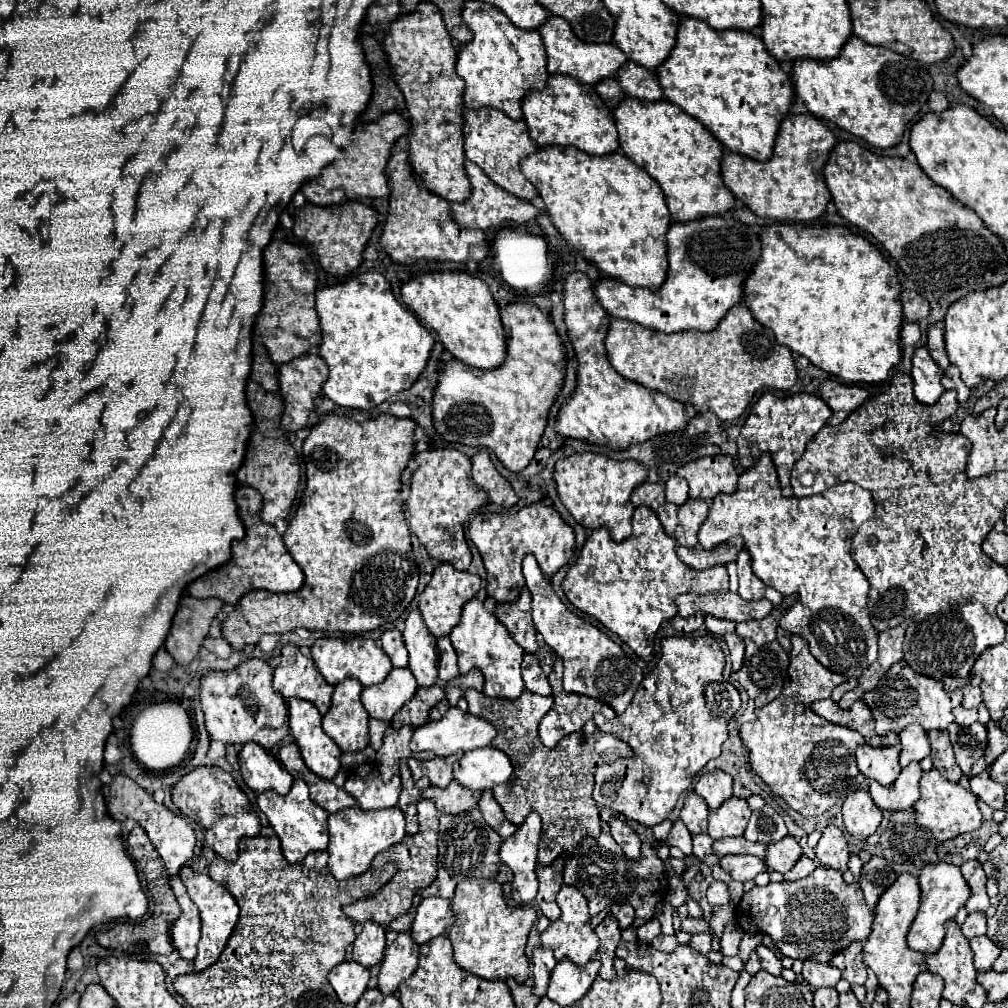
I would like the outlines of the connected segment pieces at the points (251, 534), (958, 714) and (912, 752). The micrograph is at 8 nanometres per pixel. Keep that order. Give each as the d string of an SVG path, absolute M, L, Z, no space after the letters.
M239 485L235 489L235 503L237 503L237 515L239 515L241 523L245 525L245 537L231 545L229 563L191 581L187 585L187 593L191 597L199 597L199 599L217 597L227 605L237 605L237 601L253 589L267 589L271 593L289 593L289 591L299 589L303 585L303 571L289 555L277 529L273 525L267 525L261 521L261 517L259 517L261 495L251 487Z
M959 705L959 707L955 707L953 715L955 715L955 723L959 723L963 727L969 727L969 725L973 725L977 721L977 709L975 707L973 709L965 709L965 707Z
M911 723L911 727L903 729L903 733L901 733L901 747L903 747L901 749L901 757L899 757L901 767L909 765L911 761L921 761L931 751L929 749L929 741L927 741L927 733L917 723Z

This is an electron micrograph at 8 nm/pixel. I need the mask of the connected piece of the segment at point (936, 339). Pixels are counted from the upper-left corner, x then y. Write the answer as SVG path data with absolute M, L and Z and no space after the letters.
M929 325L929 329L927 329L927 349L929 349L933 361L941 369L949 367L949 359L947 359L947 353L945 353L945 337L943 337L943 329L941 327Z

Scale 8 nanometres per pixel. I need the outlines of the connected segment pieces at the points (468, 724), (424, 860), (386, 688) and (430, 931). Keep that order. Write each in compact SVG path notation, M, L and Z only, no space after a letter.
M451 707L439 721L427 721L423 727L417 727L411 737L411 749L413 751L433 751L439 757L453 755L457 751L471 751L477 747L485 747L491 743L491 739L497 735L495 727L487 723L481 717L475 717L471 713L463 713L457 707Z
M421 799L417 803L419 811L419 831L415 835L407 835L403 841L399 841L395 847L389 847L387 851L379 853L373 861L375 863L387 863L395 861L397 863L397 873L391 877L391 883L385 883L373 897L355 901L347 907L343 907L343 913L351 917L355 923L365 923L367 919L389 925L395 917L407 913L411 907L411 899L417 893L417 889L423 889L433 883L437 877L437 835L439 835L439 813L435 811L435 805L431 799Z
M407 667L391 669L385 681L363 689L361 703L369 717L391 721L391 717L415 695L417 687L419 685Z
M427 897L417 907L411 933L415 943L423 945L437 935L445 935L451 923L455 923L455 913L451 911L451 899Z

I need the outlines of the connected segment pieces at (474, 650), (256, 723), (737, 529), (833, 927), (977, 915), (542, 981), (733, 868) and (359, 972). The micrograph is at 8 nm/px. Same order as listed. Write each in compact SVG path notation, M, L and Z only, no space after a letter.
M471 599L463 605L461 621L453 627L449 633L449 639L457 651L459 657L459 671L465 675L469 669L479 669L485 677L485 689L483 693L487 697L505 697L505 699L517 699L523 693L523 679L521 679L521 657L523 649L515 639L511 639L509 631L495 619L493 613L489 613L479 599Z
M247 659L231 671L209 671L201 677L201 707L211 739L243 745L249 741L271 749L287 733L287 703L271 687L273 669L263 659Z
M761 455L753 467L745 469L739 475L739 485L735 493L715 495L709 515L699 531L699 545L703 549L713 549L725 543L729 537L741 535L745 539L745 549L751 555L753 573L765 585L777 589L783 595L799 595L797 603L793 603L785 611L779 625L785 631L803 637L809 643L813 657L827 669L845 677L859 677L861 671L877 659L877 631L871 625L867 611L869 583L851 559L851 535L859 529L863 521L871 519L873 513L875 501L871 493L851 481L829 487L825 495L819 493L803 499L783 497L773 459L769 459L769 455Z
M817 867L809 877L799 881L781 881L769 883L765 887L753 887L749 893L743 895L741 903L737 905L737 923L745 933L765 933L771 935L775 947L791 959L813 959L813 961L829 961L835 953L847 947L853 941L865 941L871 933L871 911L863 899L863 891L859 883L847 885L843 875L829 867Z
M975 911L975 913L969 913L965 923L961 925L961 931L967 939L975 937L975 935L983 935L987 931L987 915L983 911Z
M535 947L533 949L533 957L531 957L531 963L533 963L533 981L535 981L535 993L539 997L545 995L547 991L547 983L549 983L549 975L555 967L555 957L553 957L553 951L547 951L545 947Z
M725 855L719 863L735 881L741 881L741 883L755 879L755 875L767 869L763 859L753 855Z
M343 961L331 969L329 981L343 1005L355 1005L367 989L369 969L355 961Z

